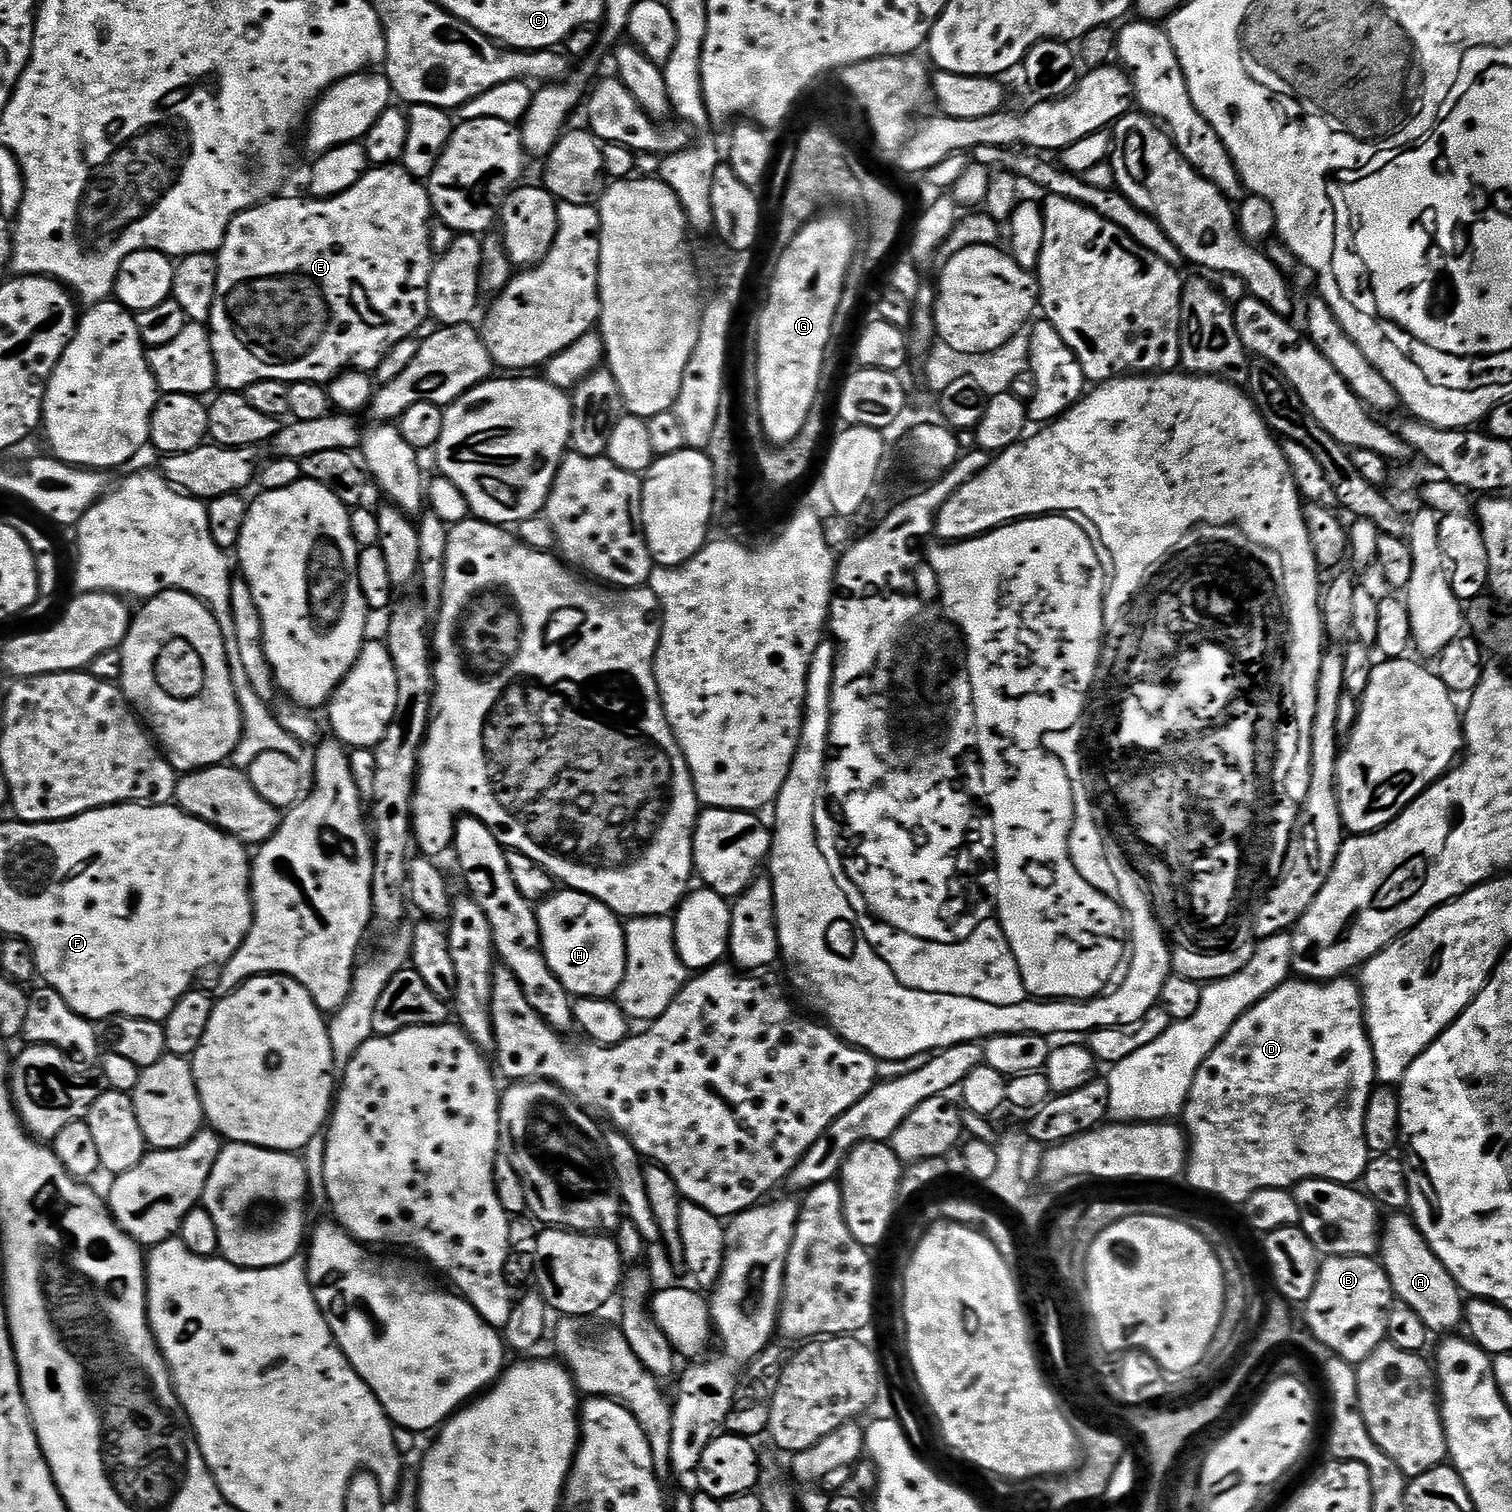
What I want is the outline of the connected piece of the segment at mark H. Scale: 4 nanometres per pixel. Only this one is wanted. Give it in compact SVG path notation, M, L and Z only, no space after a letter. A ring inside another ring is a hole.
M556 890L539 901L536 921L546 962L573 998L615 997L626 974L626 938L621 917L585 892Z

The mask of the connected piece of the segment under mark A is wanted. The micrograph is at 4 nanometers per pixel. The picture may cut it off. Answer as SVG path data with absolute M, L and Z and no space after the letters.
M1392 1214L1383 1221L1378 1259L1384 1265L1384 1273L1392 1287L1395 1299L1410 1306L1422 1322L1426 1322L1429 1333L1452 1334L1461 1327L1464 1319L1465 1297L1456 1279L1442 1266L1442 1262L1430 1250L1426 1238L1418 1230L1416 1221L1408 1214Z

